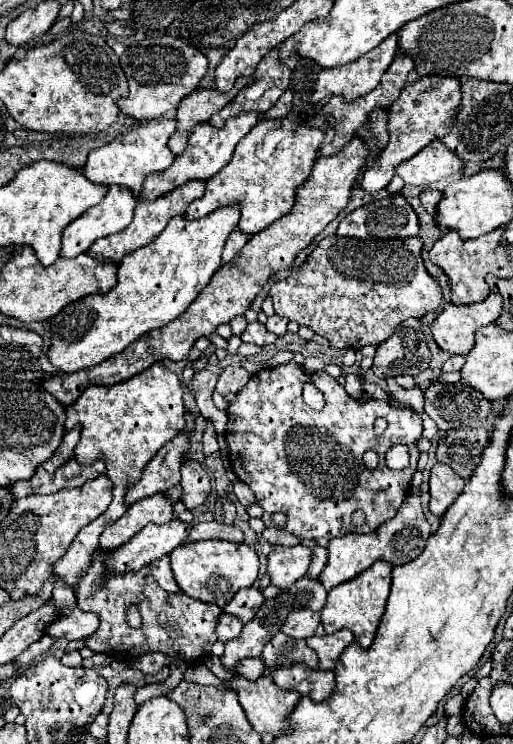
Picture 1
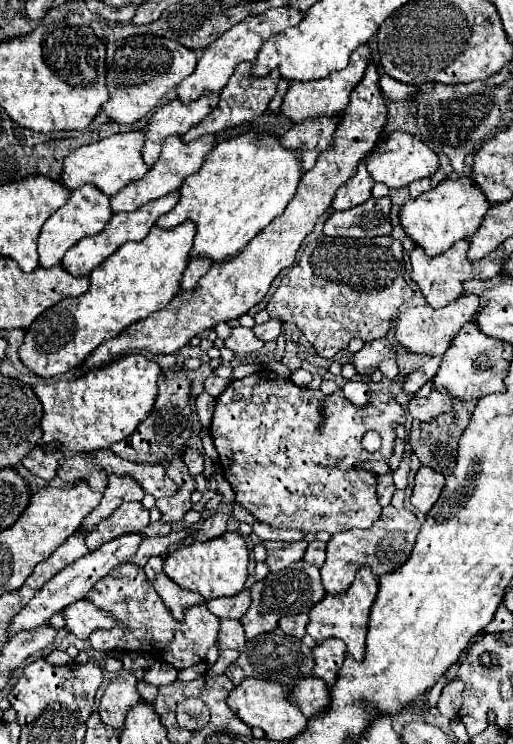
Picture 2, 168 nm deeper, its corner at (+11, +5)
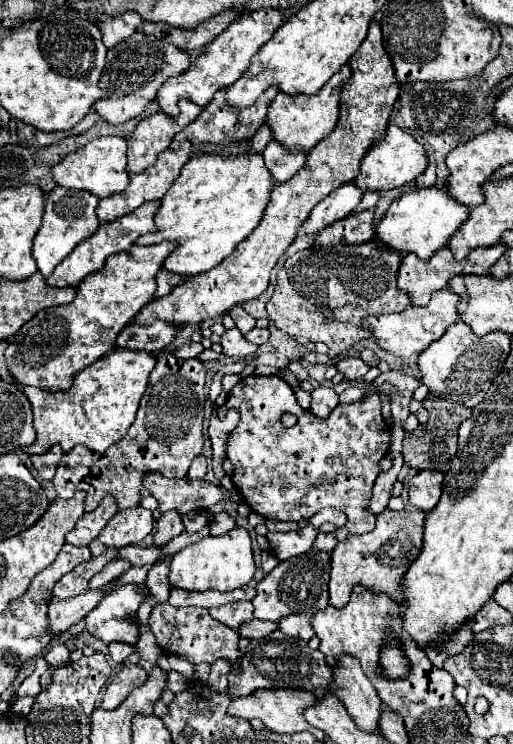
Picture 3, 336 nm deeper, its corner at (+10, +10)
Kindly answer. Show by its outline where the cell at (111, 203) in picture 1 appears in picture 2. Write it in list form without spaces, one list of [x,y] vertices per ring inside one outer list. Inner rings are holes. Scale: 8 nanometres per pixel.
[[[85,185],[81,189],[71,191],[67,203],[61,209],[57,209],[45,221],[45,225],[41,229],[41,235],[39,235],[39,241],[37,241],[37,245],[39,245],[39,265],[49,269],[49,267],[61,263],[67,249],[71,249],[77,241],[103,231],[103,227],[109,223],[111,215],[113,213],[109,209],[109,197],[105,197],[105,193],[101,193],[99,189],[93,189],[93,185]]]

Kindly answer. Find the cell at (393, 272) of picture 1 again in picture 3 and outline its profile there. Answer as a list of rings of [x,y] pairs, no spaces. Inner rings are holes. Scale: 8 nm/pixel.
[[[368,240],[366,244],[334,244],[330,248],[314,244],[312,248],[300,250],[290,256],[278,272],[274,294],[266,304],[270,320],[298,342],[324,342],[328,346],[328,356],[336,358],[356,342],[372,336],[370,328],[362,326],[362,320],[366,320],[366,316],[402,312],[410,304],[406,292],[402,292],[396,284],[400,262],[402,256],[394,252],[394,248],[382,250],[378,240]]]

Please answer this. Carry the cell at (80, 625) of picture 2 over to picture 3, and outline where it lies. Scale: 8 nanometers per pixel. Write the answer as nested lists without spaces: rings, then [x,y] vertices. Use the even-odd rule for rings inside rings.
[[[128,584],[112,594],[106,594],[98,608],[86,616],[86,632],[102,642],[138,642],[138,628],[130,620],[138,606],[144,602],[144,592],[140,584]]]

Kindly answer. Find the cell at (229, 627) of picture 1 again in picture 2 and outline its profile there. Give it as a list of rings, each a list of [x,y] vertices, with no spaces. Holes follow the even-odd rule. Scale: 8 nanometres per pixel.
[[[221,621],[221,631],[219,631],[219,641],[221,649],[245,649],[245,629],[239,621]]]

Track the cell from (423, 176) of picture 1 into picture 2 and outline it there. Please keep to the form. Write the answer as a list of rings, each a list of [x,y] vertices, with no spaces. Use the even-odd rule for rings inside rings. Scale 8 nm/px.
[[[401,131],[387,133],[377,143],[377,147],[365,157],[365,163],[367,163],[367,171],[369,171],[371,179],[387,185],[389,189],[407,187],[409,183],[413,183],[417,179],[431,177],[439,169],[439,157],[423,141],[419,141],[413,135],[405,135]]]

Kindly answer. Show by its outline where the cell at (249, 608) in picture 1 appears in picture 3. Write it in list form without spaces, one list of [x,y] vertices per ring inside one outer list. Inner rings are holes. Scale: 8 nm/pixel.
[[[240,600],[240,602],[234,602],[234,604],[224,604],[224,606],[212,608],[210,614],[212,614],[212,618],[224,622],[228,628],[238,630],[238,626],[242,622],[252,620],[252,602]]]

